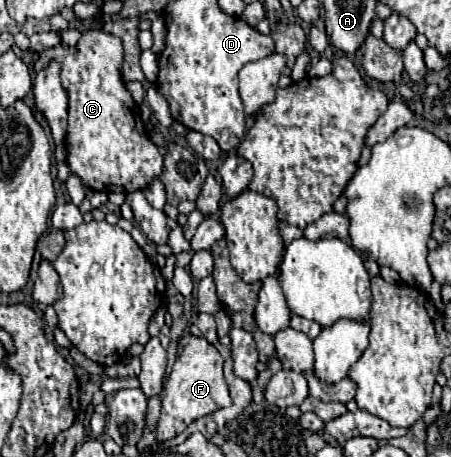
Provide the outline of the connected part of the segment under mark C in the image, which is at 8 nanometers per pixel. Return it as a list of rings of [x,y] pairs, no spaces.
[[[87,29],[81,33],[77,47],[55,45],[45,49],[35,61],[35,73],[57,61],[61,67],[61,83],[69,97],[69,125],[65,137],[67,165],[71,175],[77,175],[83,187],[91,191],[131,193],[145,189],[163,171],[163,155],[151,143],[141,121],[139,107],[127,91],[121,67],[121,39],[103,29]]]

